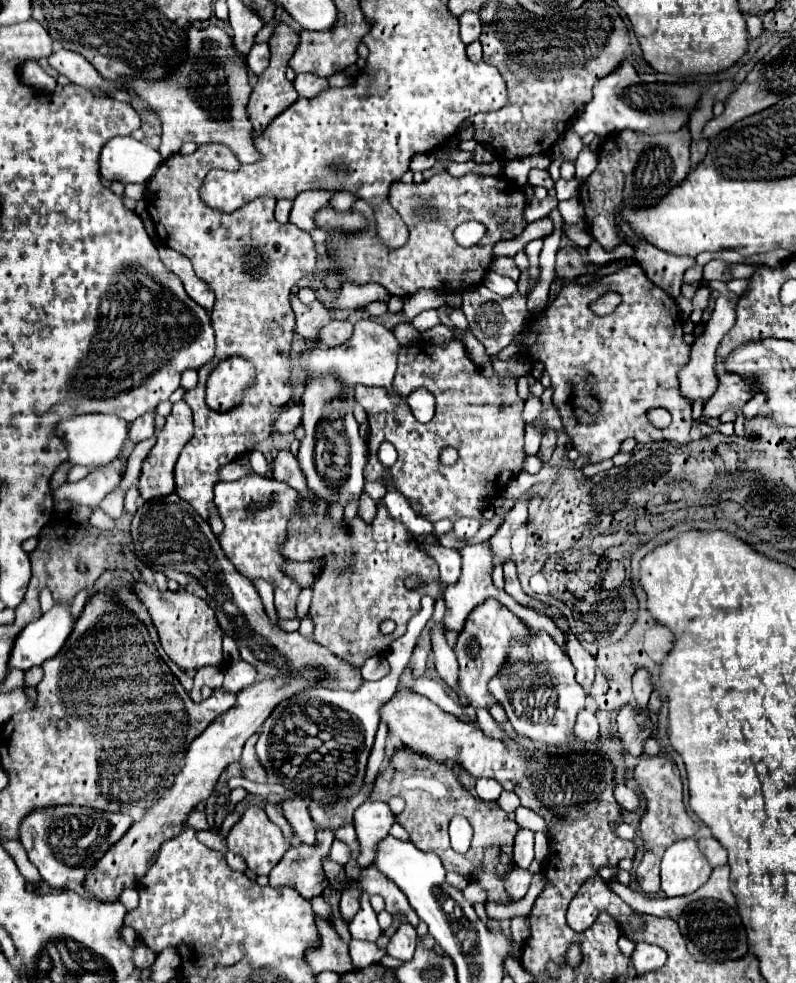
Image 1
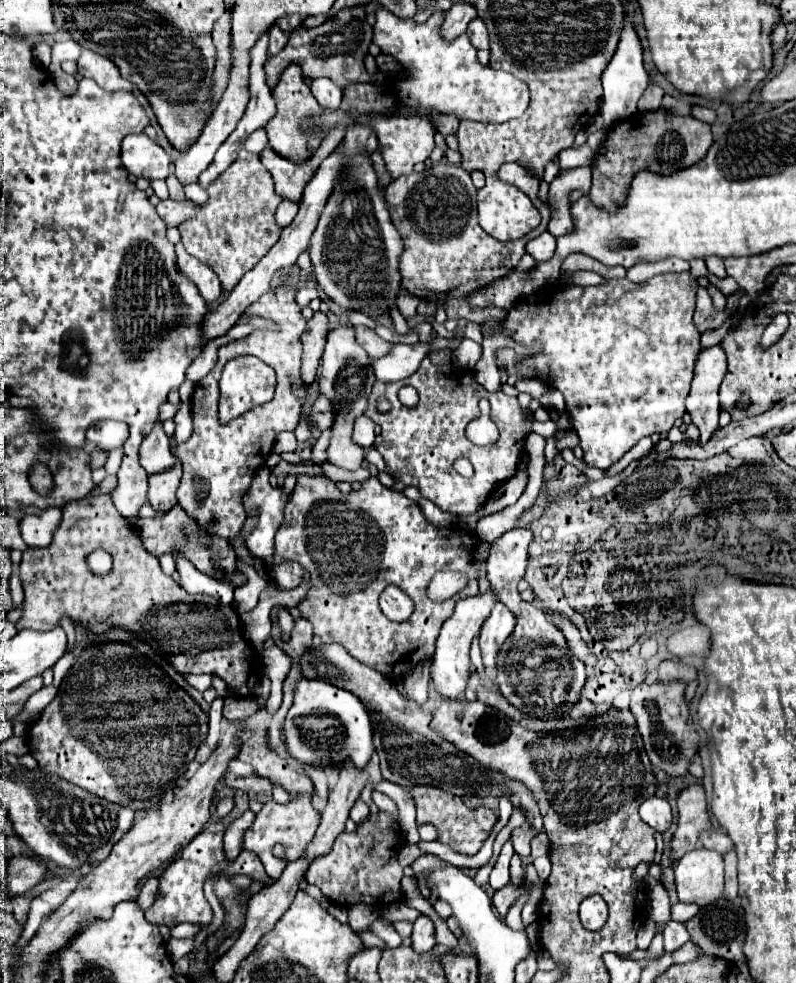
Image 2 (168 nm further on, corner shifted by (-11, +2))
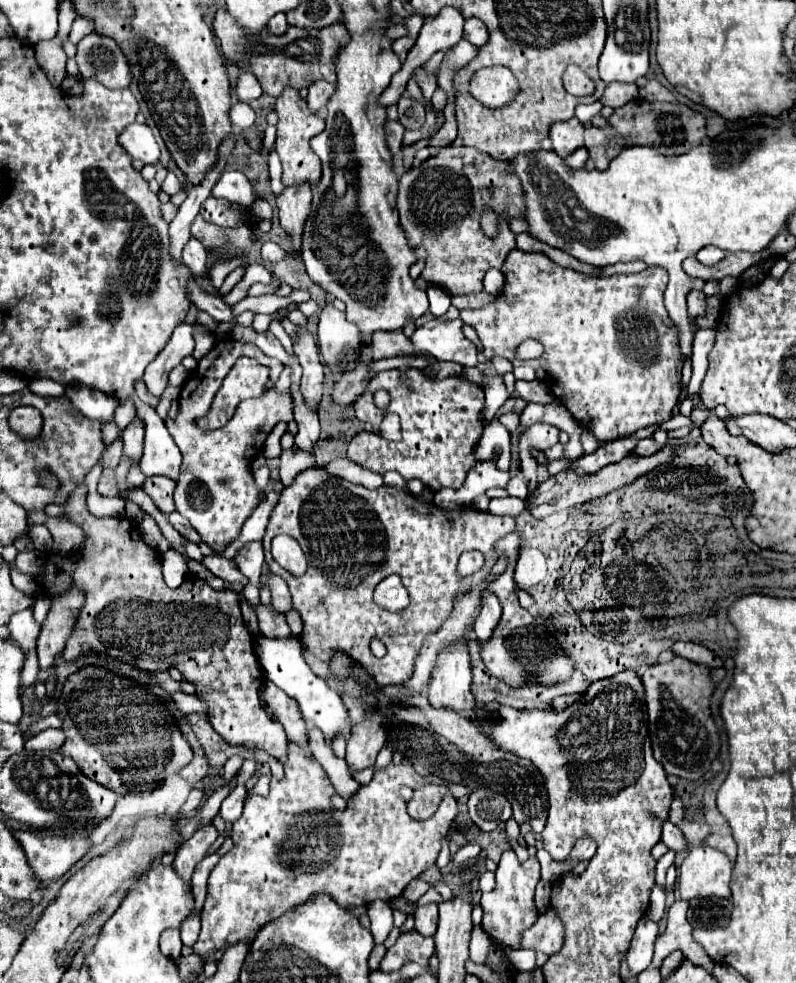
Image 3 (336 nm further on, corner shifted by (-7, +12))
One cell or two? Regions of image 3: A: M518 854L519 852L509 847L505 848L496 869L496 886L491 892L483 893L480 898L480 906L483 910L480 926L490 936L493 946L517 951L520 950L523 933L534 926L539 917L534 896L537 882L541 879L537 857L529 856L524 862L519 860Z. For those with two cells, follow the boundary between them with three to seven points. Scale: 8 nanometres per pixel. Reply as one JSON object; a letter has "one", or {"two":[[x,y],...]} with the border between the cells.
{"A":"one"}

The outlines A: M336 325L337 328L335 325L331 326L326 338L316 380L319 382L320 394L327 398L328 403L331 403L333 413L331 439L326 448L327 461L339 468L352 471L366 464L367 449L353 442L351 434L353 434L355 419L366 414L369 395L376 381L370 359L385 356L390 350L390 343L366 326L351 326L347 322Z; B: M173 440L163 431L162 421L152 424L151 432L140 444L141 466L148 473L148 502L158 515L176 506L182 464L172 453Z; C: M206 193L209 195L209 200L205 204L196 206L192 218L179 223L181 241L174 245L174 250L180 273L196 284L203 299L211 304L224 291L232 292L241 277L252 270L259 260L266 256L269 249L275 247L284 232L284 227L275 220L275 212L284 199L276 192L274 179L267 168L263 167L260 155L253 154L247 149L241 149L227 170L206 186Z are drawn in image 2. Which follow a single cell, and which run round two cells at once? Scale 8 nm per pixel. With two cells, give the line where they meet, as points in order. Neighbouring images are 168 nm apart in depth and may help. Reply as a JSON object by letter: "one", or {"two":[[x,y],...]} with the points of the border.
{"A":{"two":[[352,326],[354,340],[370,358]]},"B":{"two":[[175,456],[174,463],[168,468],[148,475]]},"C":{"two":[[181,242],[186,251],[197,257],[214,273],[223,291]]}}

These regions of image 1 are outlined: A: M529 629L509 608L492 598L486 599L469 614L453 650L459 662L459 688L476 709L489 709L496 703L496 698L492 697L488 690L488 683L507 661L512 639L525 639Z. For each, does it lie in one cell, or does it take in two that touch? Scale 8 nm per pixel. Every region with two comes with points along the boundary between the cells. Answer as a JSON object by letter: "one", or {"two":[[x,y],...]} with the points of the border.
{"A":"one"}

